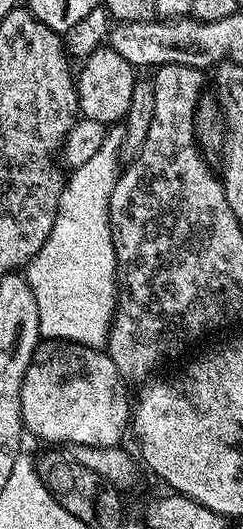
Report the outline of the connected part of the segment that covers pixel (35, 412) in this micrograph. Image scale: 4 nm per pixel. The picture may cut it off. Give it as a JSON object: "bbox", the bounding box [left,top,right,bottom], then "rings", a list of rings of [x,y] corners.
{"bbox":[21,344,133,446],"rings":[[[55,344],[48,354],[40,353],[32,362],[29,372],[25,372],[25,384],[21,384],[21,416],[23,417],[23,425],[28,431],[31,430],[39,438],[44,438],[47,444],[63,444],[59,442],[71,442],[76,446],[118,446],[124,440],[123,433],[128,433],[129,423],[133,418],[133,402],[127,399],[127,386],[125,376],[121,372],[117,372],[117,364],[113,364],[113,360],[103,350],[94,350],[91,346],[76,346],[74,344]]]}

